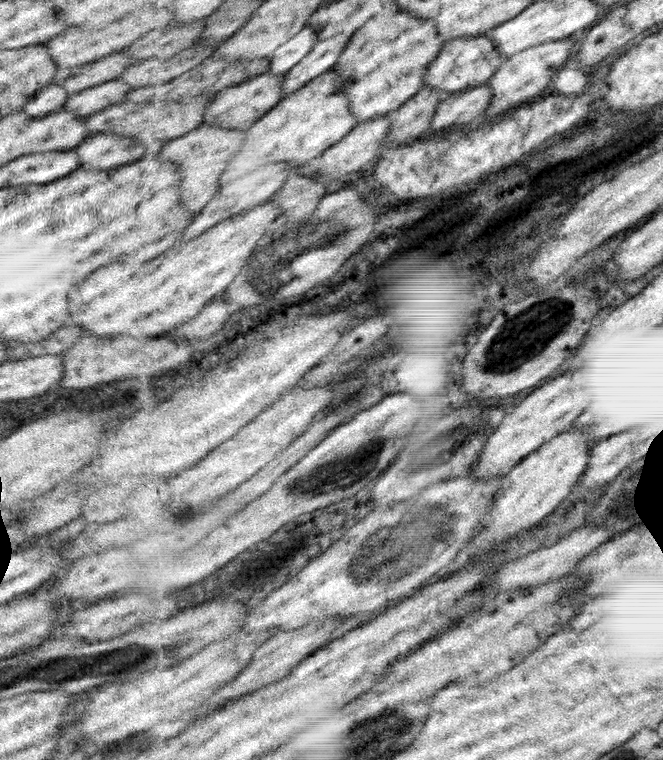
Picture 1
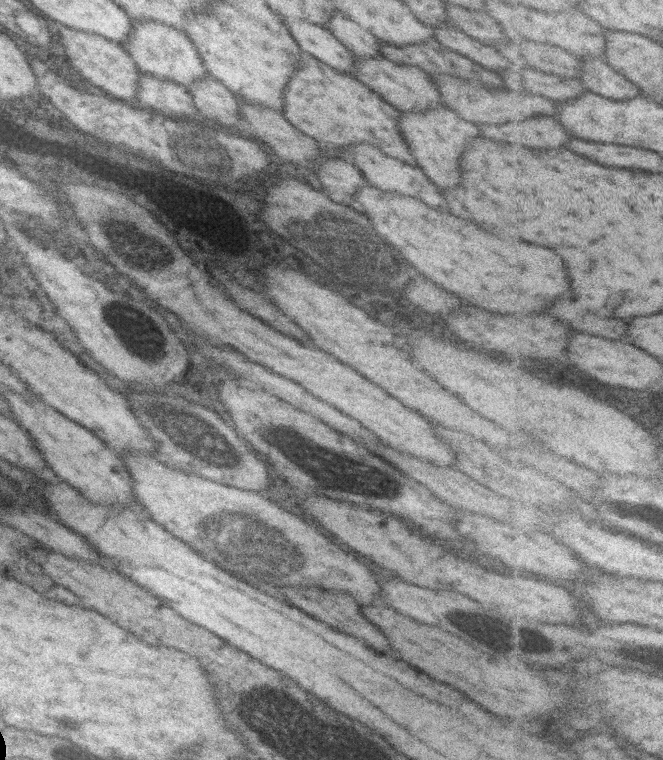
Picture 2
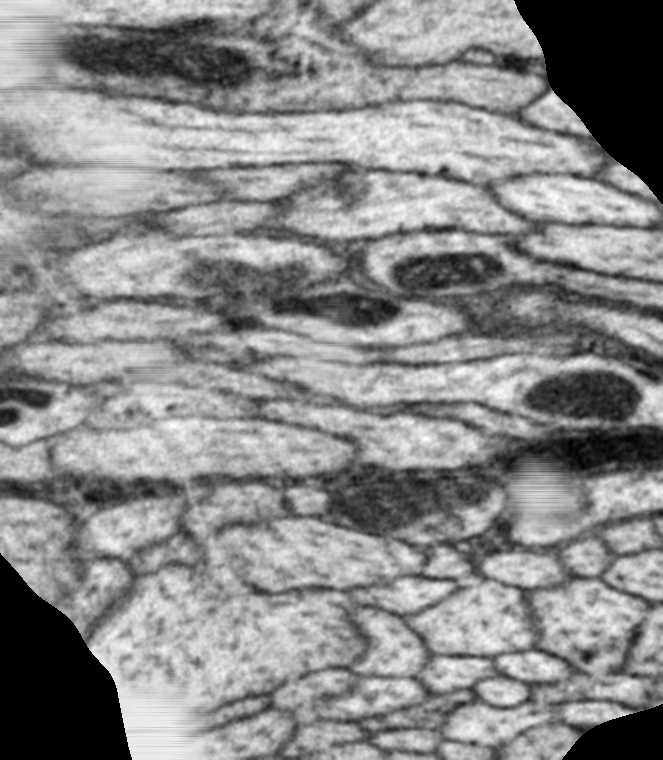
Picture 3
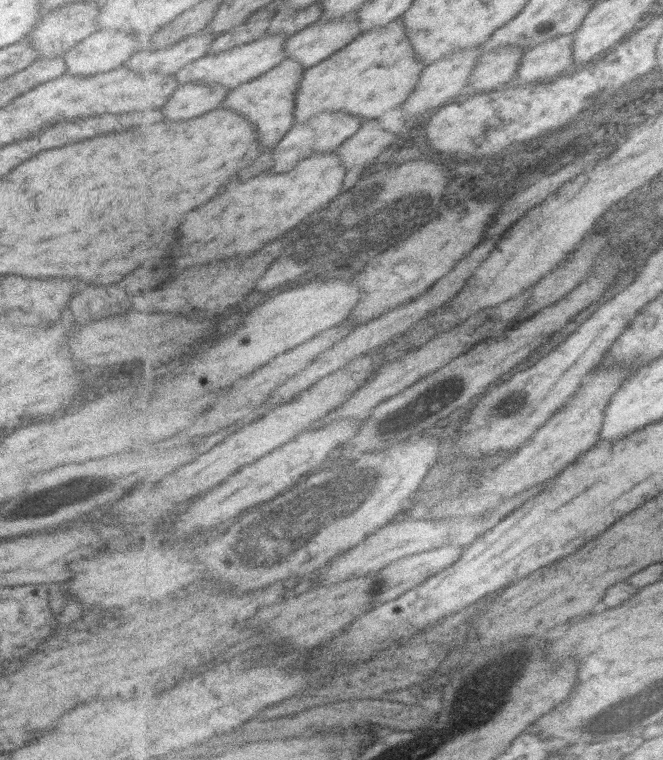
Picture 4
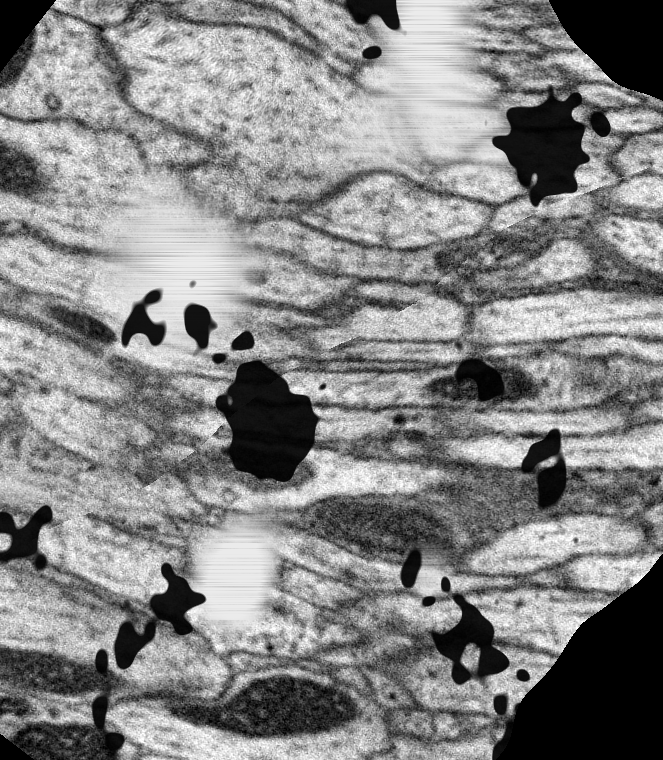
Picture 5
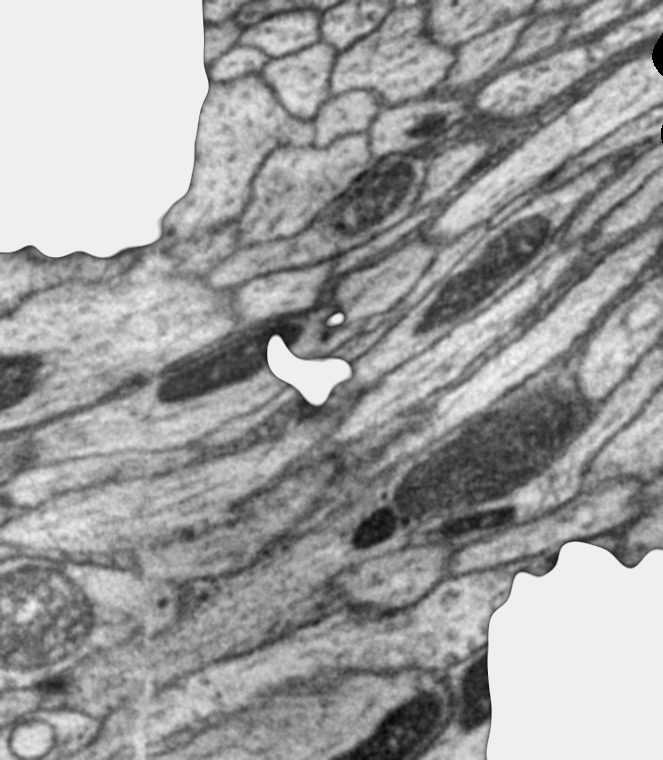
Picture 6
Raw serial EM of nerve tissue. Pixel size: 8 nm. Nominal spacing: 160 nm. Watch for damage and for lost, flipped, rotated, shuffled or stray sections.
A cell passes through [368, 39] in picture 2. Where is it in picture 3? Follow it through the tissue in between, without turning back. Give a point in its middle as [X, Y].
[499, 690]

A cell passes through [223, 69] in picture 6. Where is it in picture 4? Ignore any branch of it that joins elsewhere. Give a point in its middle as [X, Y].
[189, 101]

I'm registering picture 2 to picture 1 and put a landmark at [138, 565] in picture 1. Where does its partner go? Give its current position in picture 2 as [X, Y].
[538, 558]

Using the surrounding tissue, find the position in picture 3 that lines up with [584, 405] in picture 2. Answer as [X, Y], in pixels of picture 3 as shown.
[108, 475]

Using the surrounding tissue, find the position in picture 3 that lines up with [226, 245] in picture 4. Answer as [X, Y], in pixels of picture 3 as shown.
[304, 546]

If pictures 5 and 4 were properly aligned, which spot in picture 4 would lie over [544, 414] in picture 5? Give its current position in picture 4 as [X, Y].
[515, 301]

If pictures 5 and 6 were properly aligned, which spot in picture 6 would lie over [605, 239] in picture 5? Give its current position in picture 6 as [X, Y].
[450, 143]

